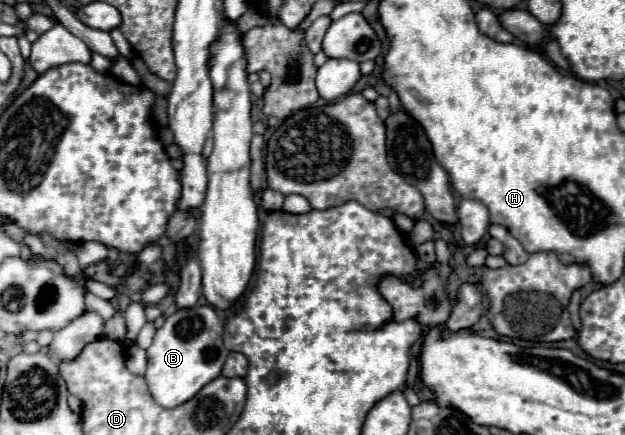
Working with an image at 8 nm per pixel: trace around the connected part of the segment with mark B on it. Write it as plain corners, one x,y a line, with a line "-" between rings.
209,305
179,309
165,319
165,325
157,329
153,343
147,349
149,365
145,373
149,391
161,407
173,409
189,401
203,385
221,375
223,363
229,355
229,351
223,345
221,333
223,323
217,317
215,309

